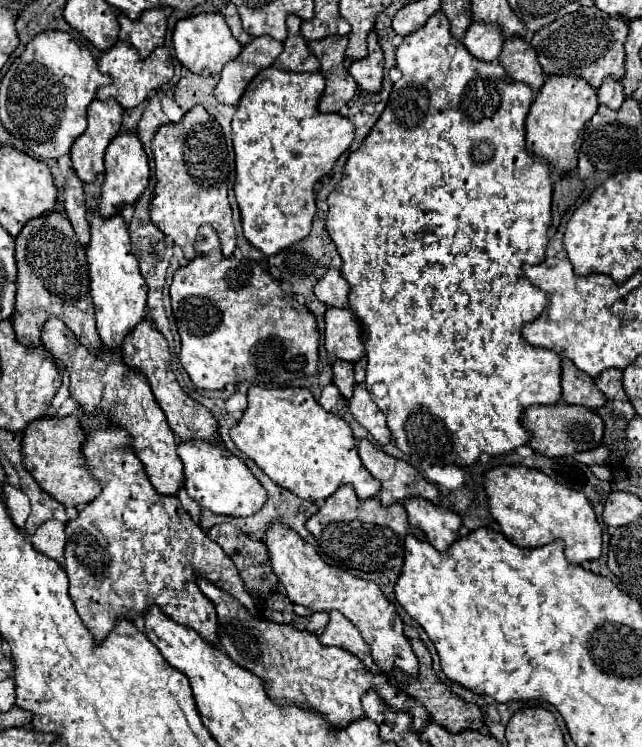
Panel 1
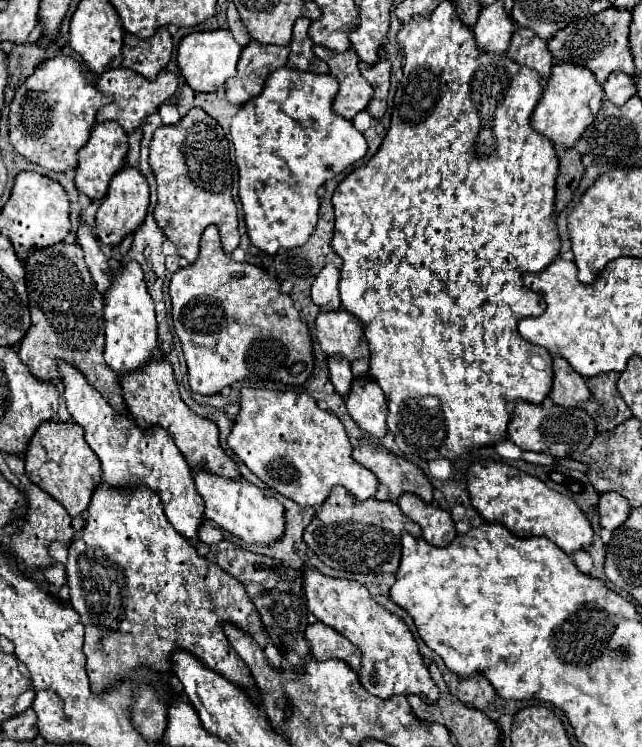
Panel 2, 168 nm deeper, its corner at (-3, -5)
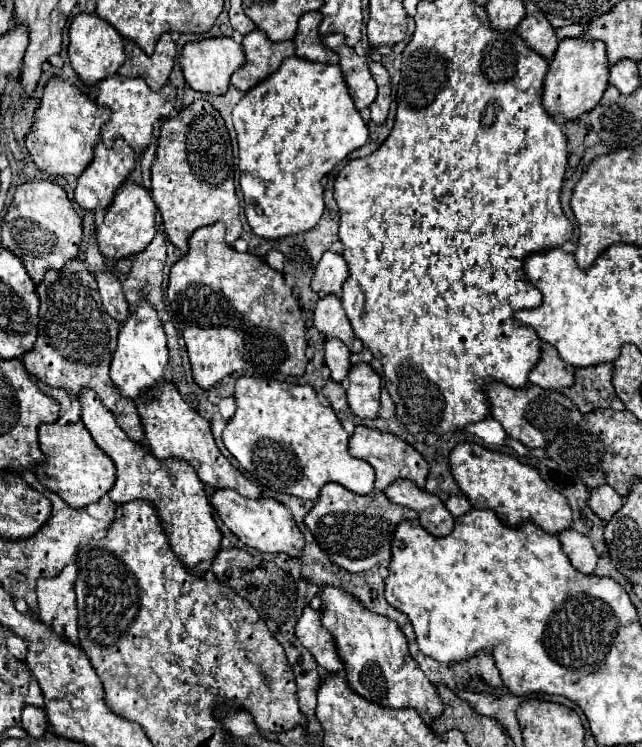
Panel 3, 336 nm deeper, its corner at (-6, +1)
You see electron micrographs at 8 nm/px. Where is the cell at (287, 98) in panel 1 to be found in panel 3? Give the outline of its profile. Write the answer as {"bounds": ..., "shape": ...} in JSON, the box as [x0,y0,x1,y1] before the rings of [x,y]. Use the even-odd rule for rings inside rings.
{"bounds":[233,56,369,240],"shape":[[[297,56],[287,58],[275,74],[251,88],[237,102],[233,124],[239,141],[239,184],[245,200],[245,216],[251,230],[265,240],[279,240],[311,230],[323,214],[323,176],[369,140],[369,130],[355,110],[339,66],[307,62]]]}

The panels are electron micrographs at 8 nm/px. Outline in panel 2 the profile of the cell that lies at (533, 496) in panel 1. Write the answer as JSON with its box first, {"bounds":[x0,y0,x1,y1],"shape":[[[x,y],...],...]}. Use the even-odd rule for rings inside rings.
{"bounds":[468,460,592,554],"shape":[[[476,460],[468,472],[468,494],[472,506],[488,522],[502,522],[514,536],[546,536],[566,554],[586,550],[592,544],[592,528],[576,504],[558,492],[552,492],[538,478],[520,472],[514,466],[494,460]]]}

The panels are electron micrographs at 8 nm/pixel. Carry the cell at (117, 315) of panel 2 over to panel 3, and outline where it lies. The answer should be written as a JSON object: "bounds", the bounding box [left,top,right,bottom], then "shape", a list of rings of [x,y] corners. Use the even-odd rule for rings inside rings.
{"bounds":[111,300,167,400],"shape":[[[139,300],[137,306],[131,306],[127,320],[119,326],[117,350],[111,360],[111,380],[119,388],[119,392],[131,400],[139,396],[145,388],[163,380],[163,370],[167,366],[167,342],[157,310],[147,304],[147,300]]]}

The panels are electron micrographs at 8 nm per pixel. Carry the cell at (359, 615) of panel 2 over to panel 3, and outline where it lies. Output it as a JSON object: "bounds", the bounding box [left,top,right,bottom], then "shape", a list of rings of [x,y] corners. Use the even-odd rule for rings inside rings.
{"bounds":[321,586,443,724],"shape":[[[323,586],[321,588],[321,624],[333,634],[339,656],[345,664],[349,686],[361,694],[363,698],[389,706],[389,708],[417,708],[421,718],[431,724],[443,712],[443,704],[437,692],[419,664],[409,654],[409,644],[399,624],[387,616],[379,616],[375,612],[367,612],[351,594],[345,594],[341,588]]]}

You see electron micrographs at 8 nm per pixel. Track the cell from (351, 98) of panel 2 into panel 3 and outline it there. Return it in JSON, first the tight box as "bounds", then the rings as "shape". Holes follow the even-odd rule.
{"bounds":[323,34,377,110],"shape":[[[327,34],[323,38],[323,44],[339,56],[339,66],[343,70],[355,108],[357,110],[369,108],[371,102],[377,98],[377,84],[369,72],[367,58],[355,54],[355,50],[345,44],[343,34]]]}

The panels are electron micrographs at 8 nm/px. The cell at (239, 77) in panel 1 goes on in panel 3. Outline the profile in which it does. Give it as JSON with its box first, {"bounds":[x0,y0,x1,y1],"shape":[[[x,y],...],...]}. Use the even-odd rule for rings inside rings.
{"bounds":[231,30,295,92],"shape":[[[253,30],[253,34],[247,34],[243,38],[243,52],[245,64],[231,76],[231,84],[237,90],[247,92],[269,78],[273,72],[277,72],[281,62],[295,54],[295,44],[273,42],[265,34],[261,34],[261,30]]]}

